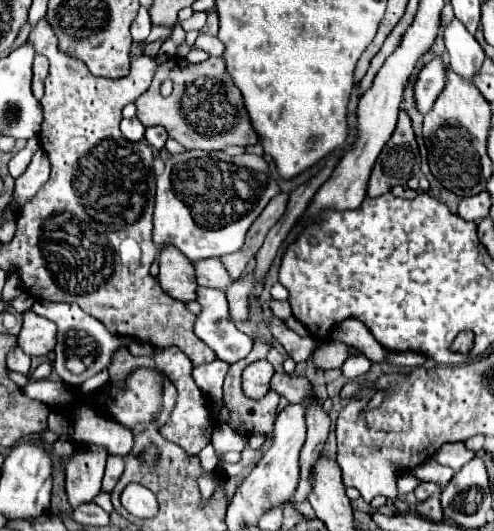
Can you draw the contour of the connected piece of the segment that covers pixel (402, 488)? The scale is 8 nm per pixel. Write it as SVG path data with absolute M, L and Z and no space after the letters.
M404 473L404 475L398 477L398 491L400 491L400 493L410 493L410 491L414 491L416 487L418 487L418 483L414 481L412 473Z

